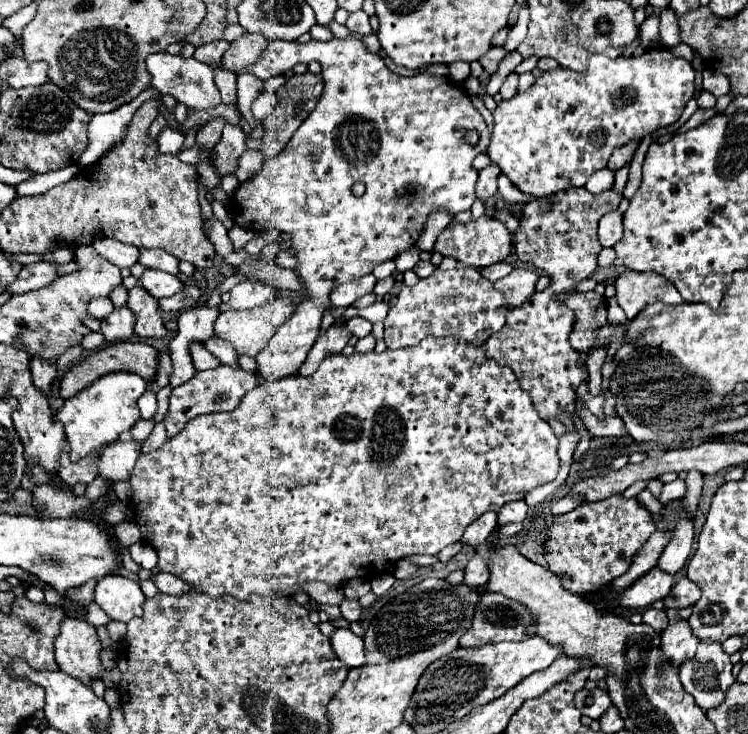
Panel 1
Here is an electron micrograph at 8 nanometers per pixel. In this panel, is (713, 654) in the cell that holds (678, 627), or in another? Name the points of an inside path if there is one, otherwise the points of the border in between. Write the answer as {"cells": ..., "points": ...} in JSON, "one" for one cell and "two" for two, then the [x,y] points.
{"cells":"two","points":[[678,668],[680,668],[681,663],[683,663],[685,659],[690,659],[691,657],[695,656],[700,640]]}

